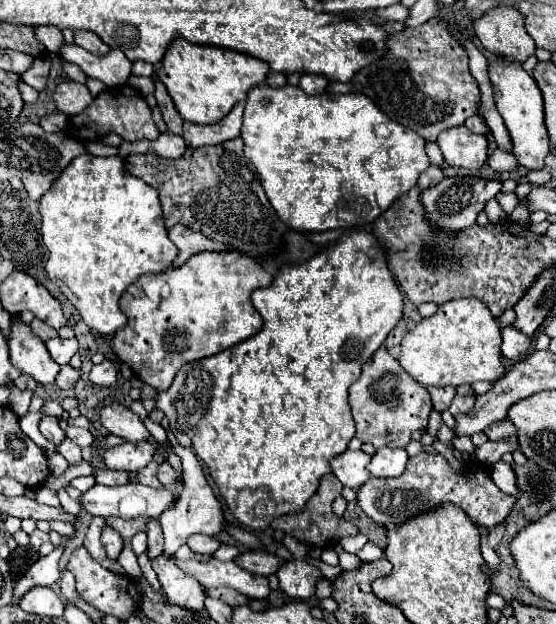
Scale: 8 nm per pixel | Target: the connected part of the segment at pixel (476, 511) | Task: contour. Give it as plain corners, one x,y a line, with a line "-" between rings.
419,453
411,457
401,477
395,479
371,477
365,485
357,489
357,503
363,509
363,513
383,527
399,525
411,519
413,515
425,513
445,501
461,507
471,521
489,529
505,521
515,503
515,497
505,495
501,489
497,489
497,485
489,475
489,467
473,463
467,465
463,473
455,473
443,455
429,455
429,453

